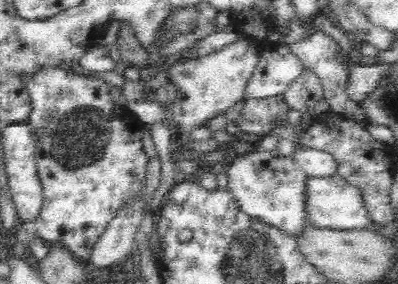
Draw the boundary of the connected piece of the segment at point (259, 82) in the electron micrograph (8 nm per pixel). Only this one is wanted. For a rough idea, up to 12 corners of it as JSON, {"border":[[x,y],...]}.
{"border":[[288,46],[262,52],[243,98],[280,95],[304,70]]}

